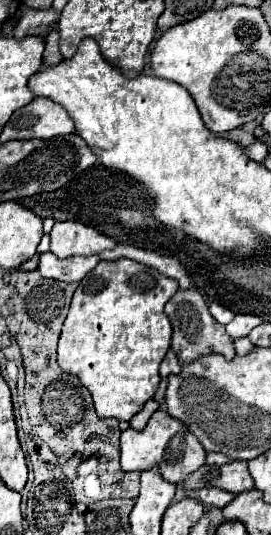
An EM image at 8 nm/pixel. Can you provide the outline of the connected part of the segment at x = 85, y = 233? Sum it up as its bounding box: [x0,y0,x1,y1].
[51,222,117,258]

